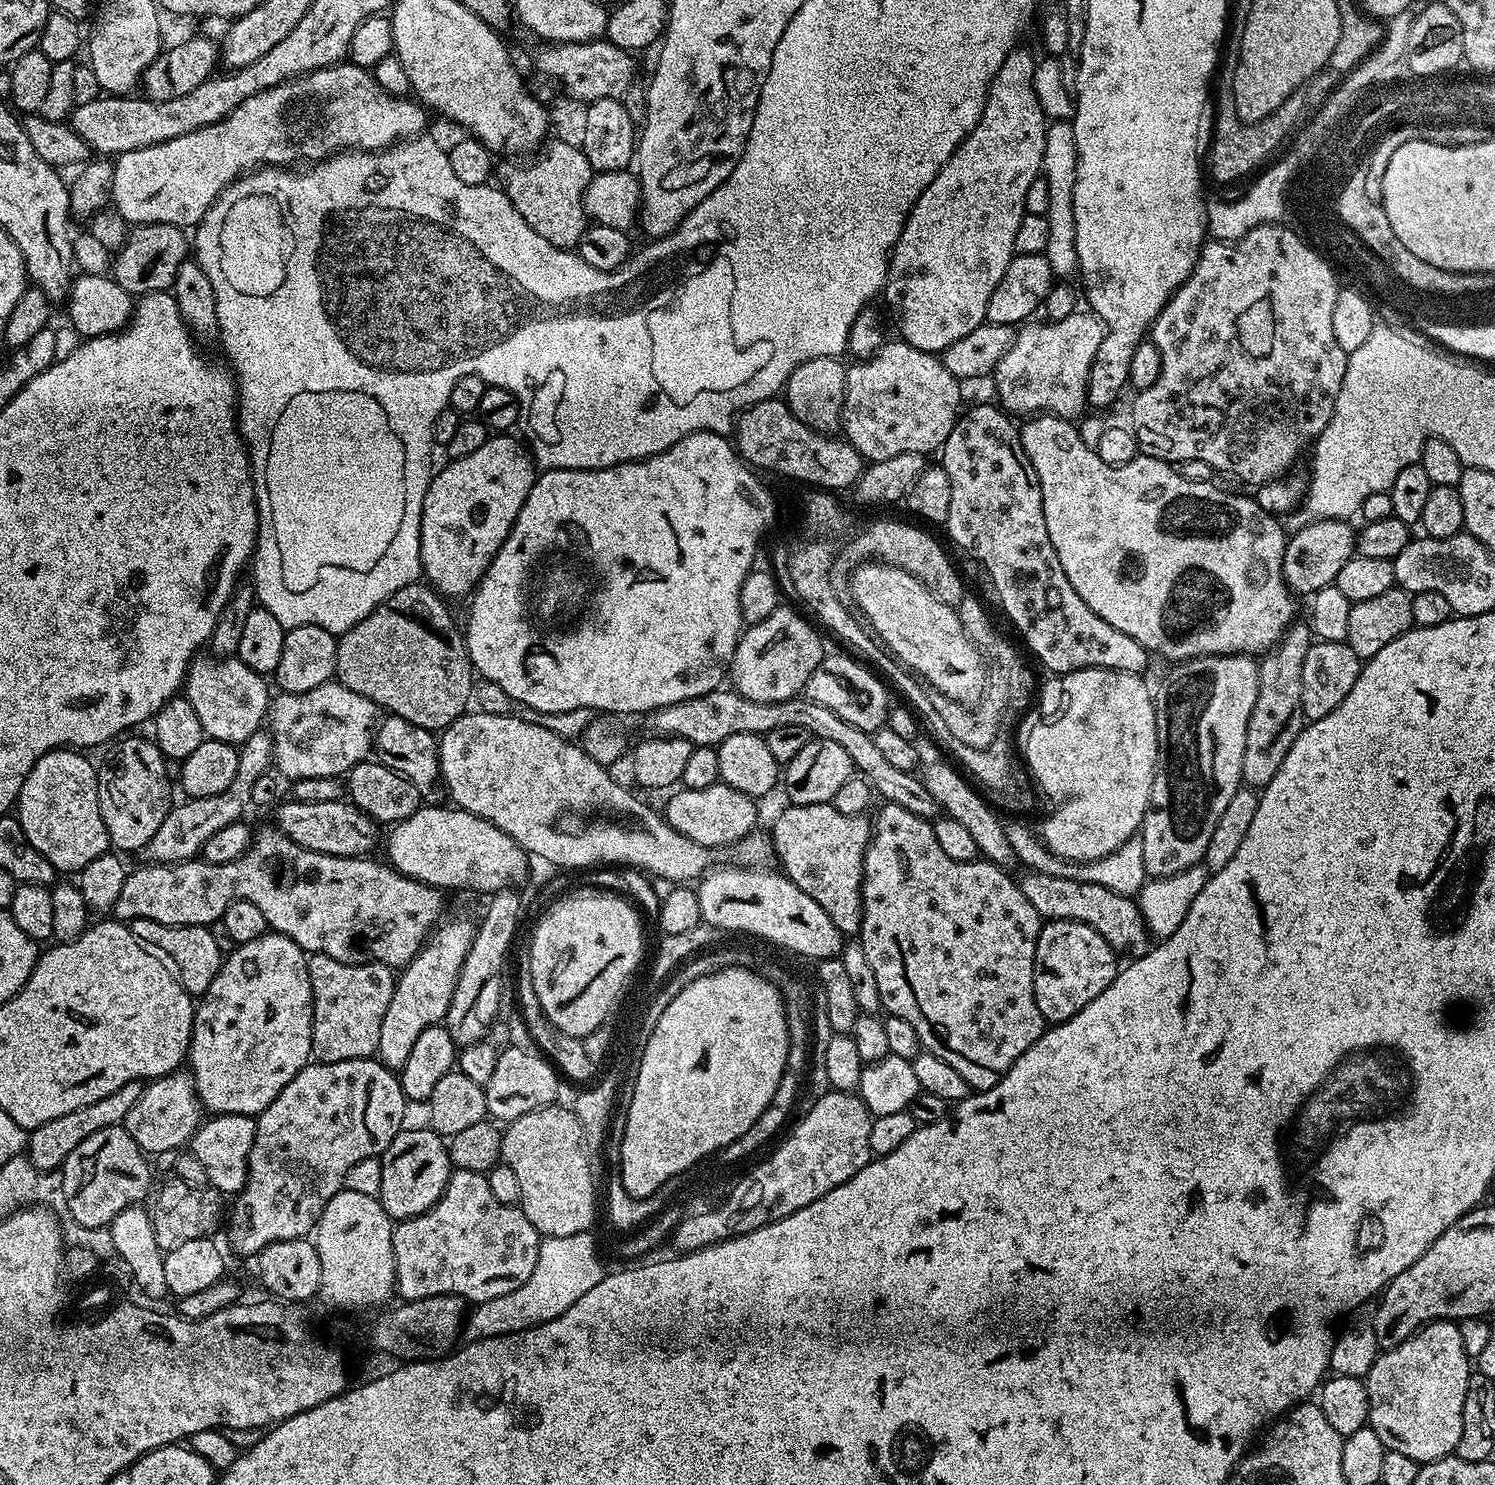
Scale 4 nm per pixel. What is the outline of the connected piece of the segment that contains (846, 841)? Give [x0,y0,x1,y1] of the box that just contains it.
[770,803,874,934]

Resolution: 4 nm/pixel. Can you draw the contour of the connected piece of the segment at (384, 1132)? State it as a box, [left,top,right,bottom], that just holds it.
[226,1059,406,1258]

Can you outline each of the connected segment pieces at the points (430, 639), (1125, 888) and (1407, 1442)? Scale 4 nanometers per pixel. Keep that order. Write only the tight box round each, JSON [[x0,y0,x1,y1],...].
[[335,582,474,734],[1004,823,1146,897],[1366,1319,1470,1466]]

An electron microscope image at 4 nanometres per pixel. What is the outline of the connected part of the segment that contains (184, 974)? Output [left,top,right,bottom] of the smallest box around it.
[130,918,222,998]

